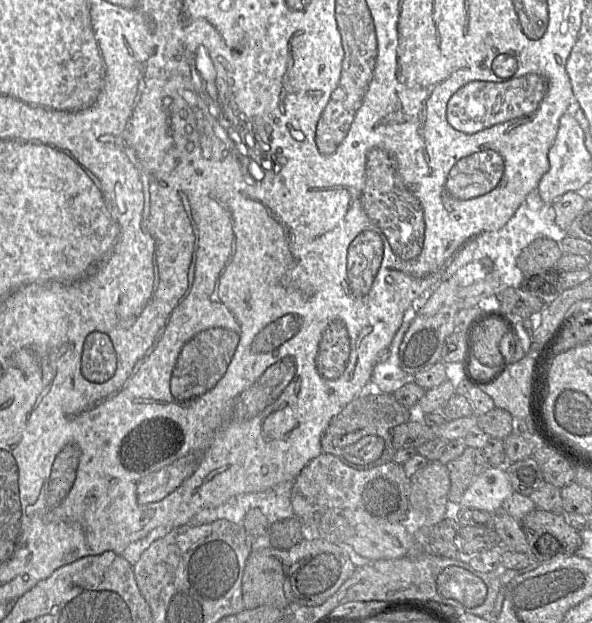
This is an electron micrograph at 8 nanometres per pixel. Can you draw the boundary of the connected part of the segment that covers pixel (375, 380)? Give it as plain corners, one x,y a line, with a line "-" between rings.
412,321
402,322
389,348
373,368
371,382
379,392
393,393
411,380
399,366
399,347

